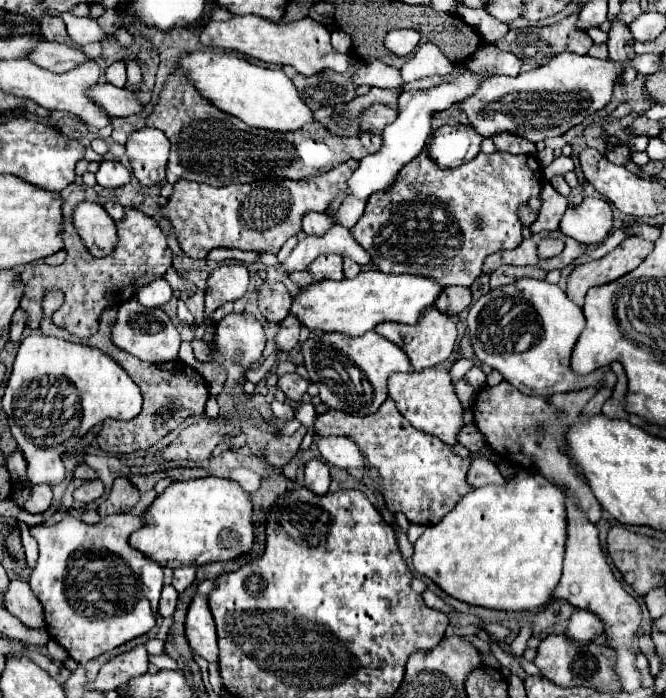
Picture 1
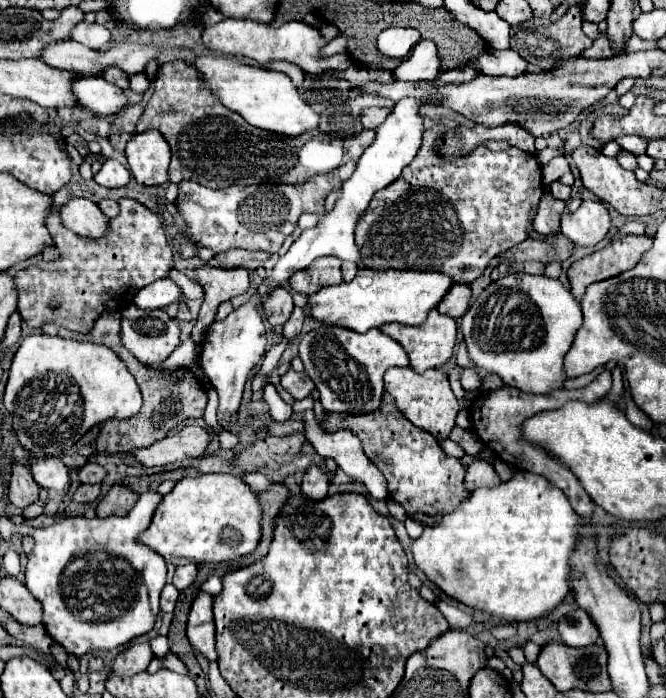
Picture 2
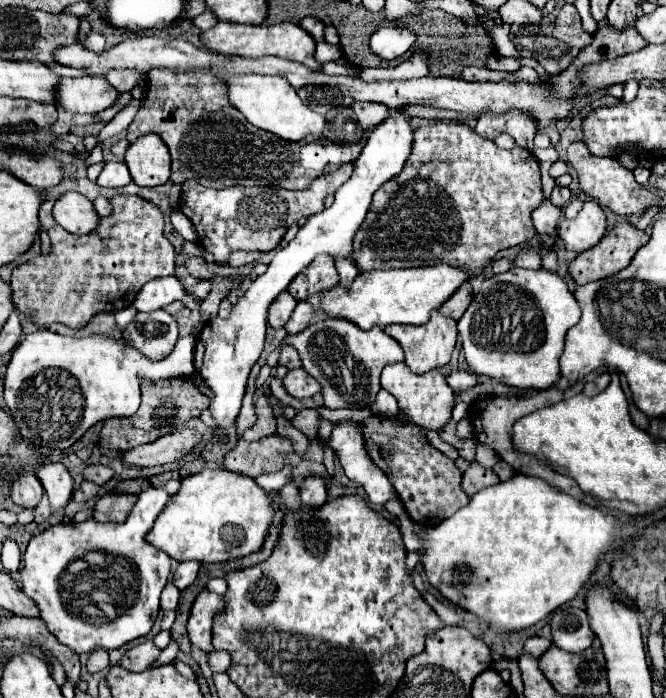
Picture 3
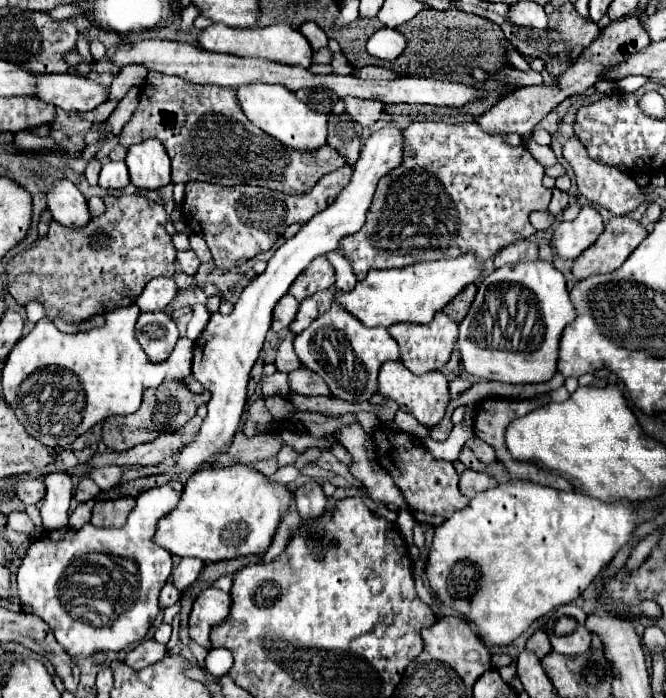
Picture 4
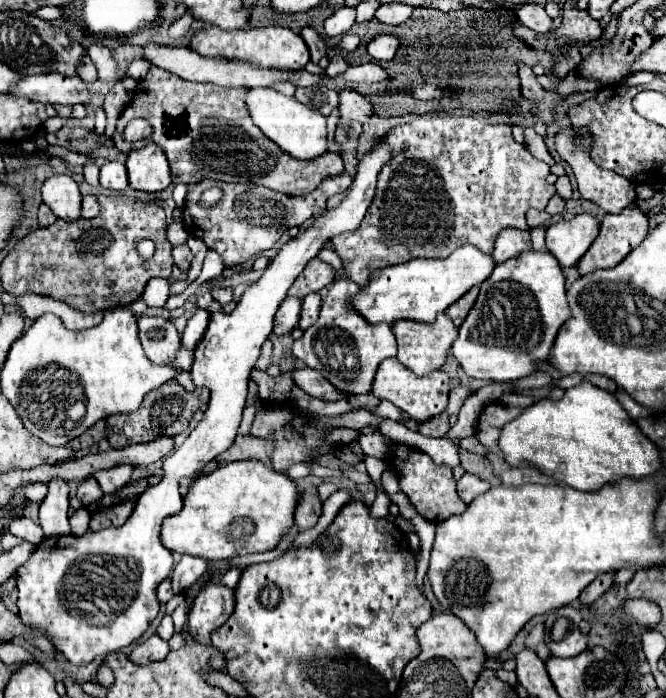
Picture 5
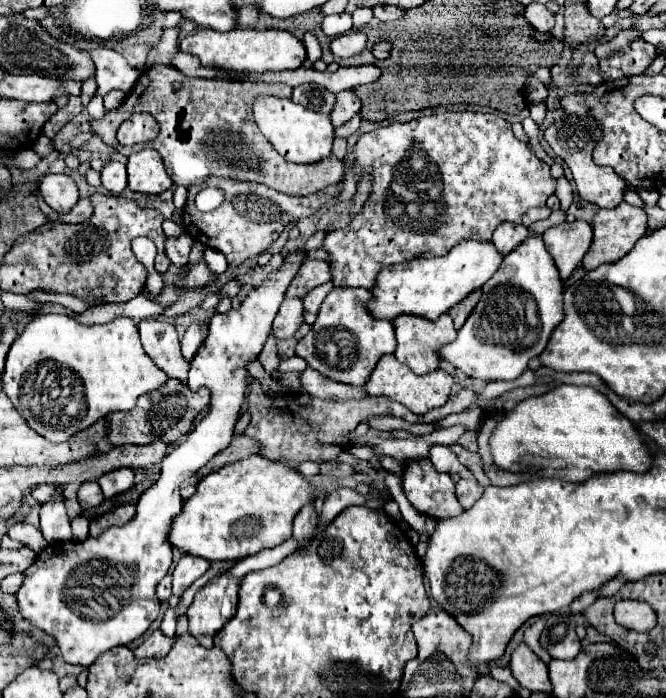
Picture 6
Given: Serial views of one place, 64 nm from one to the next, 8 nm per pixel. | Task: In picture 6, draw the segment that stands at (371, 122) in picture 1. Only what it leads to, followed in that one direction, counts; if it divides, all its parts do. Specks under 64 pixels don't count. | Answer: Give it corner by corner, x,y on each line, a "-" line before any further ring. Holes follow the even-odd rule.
344,90
336,94
336,106
330,114
330,120
334,126
342,126
350,118
354,118
360,112
360,98
352,90

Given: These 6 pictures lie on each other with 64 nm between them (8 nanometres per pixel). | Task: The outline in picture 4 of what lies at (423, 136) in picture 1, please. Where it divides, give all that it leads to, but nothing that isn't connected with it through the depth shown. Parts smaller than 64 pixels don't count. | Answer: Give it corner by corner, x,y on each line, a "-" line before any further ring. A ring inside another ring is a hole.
388,124
386,128
374,132
364,148
360,150
360,158
354,164
354,174
350,184
336,196
336,202
330,204
326,210
318,212
302,224
298,234
290,240
286,240
276,254
268,260
268,268
264,274
256,276
240,294
238,302
234,304
234,310
228,316
222,316
220,312
212,314
208,326
194,342
194,366
192,374
194,378
206,386
206,390
212,394
208,402
208,416
202,424
200,434
182,450
176,454
178,470
198,470
202,468
212,454
222,450
226,446
236,430
238,422
246,404
246,386
248,386
248,374
254,366
254,362
260,356
266,332
272,322
272,310
276,302
288,292
290,284
298,278
298,274
304,272
304,268
320,254
328,254
332,250
340,250
340,240
344,236
350,236
358,232
364,226
366,212
372,204
372,196
376,190
376,184
382,176
386,176
392,168
400,166
404,152
404,132
402,128
396,128
394,124

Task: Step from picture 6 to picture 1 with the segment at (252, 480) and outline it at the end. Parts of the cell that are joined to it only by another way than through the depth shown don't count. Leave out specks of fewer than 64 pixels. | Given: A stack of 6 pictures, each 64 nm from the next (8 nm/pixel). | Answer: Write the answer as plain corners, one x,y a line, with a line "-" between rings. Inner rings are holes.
196,478
172,482
166,492
146,508
144,524
128,538
130,546
142,552
148,560
168,566
178,560
178,566
202,566
210,562
234,560
246,554
254,542
252,504
248,492
228,478

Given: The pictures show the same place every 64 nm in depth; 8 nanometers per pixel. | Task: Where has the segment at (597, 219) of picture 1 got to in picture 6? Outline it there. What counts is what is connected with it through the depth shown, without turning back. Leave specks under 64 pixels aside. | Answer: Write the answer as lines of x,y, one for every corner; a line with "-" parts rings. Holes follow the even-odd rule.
584,220
562,222
544,232
546,250
552,254
560,278
566,280
576,266
580,266
584,254
592,242
592,224

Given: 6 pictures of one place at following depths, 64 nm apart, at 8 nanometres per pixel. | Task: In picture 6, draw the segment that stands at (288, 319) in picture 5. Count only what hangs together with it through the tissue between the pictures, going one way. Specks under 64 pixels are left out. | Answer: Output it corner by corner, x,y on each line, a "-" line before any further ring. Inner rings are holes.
286,298
274,318
274,336
276,338
292,338
296,330
302,326
302,300

